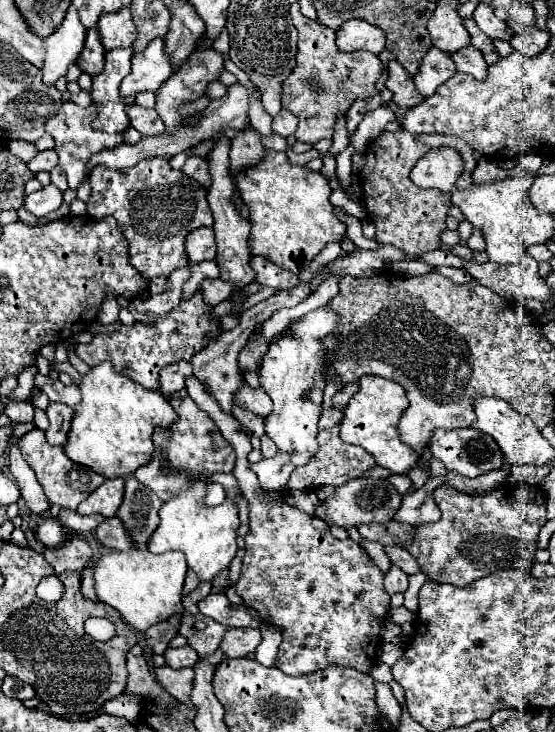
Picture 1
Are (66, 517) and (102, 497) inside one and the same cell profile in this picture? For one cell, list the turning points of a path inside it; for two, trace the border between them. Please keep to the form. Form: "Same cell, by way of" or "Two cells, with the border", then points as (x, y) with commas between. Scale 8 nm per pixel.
Two cells, with the border (77, 511), (79, 514), (82, 515), (100, 514), (101, 516), (106, 517), (106, 519)

